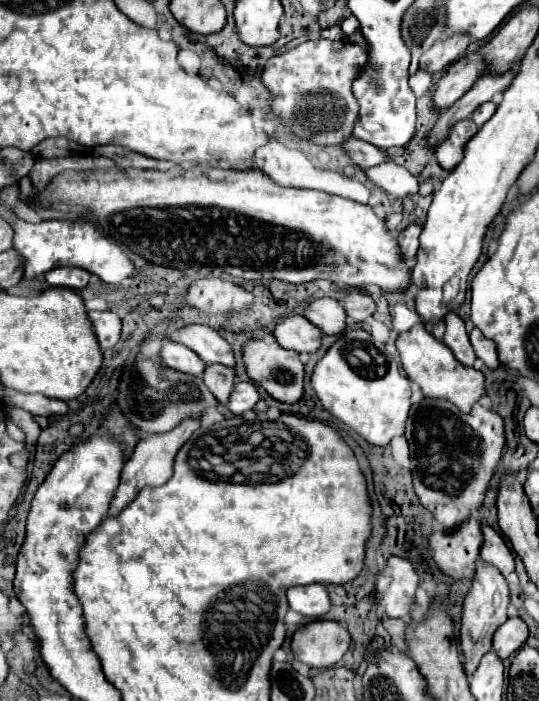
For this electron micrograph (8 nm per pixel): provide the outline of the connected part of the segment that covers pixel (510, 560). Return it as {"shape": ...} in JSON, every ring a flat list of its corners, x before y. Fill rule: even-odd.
{"shape":[[483,526,485,542,481,546,481,560,495,566,503,576,509,576,515,570,515,558,499,532,491,526]]}

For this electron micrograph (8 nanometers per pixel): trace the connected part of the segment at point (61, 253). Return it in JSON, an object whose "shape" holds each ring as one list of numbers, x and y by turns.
{"shape":[[7,214,7,222,11,222,15,230,13,248,23,258,23,278,35,278,57,266,77,266,89,270,107,284,121,284,133,274,133,262,127,258,127,254,123,254,121,246,101,236,97,226,89,220,43,220,29,224,19,220,15,214]]}

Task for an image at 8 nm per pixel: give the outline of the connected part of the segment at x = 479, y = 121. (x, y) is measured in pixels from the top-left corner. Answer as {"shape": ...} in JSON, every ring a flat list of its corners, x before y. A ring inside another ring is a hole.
{"shape":[[485,102,483,106,479,106,479,110,475,110,475,114,473,114,473,122,481,128,491,116,493,116,493,112,495,112,495,102]]}

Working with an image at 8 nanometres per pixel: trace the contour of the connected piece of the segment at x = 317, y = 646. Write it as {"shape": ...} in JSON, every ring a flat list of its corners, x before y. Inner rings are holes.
{"shape":[[315,620,299,626,291,640,297,662,311,668,329,668,337,664,349,650,351,636,337,620]]}

